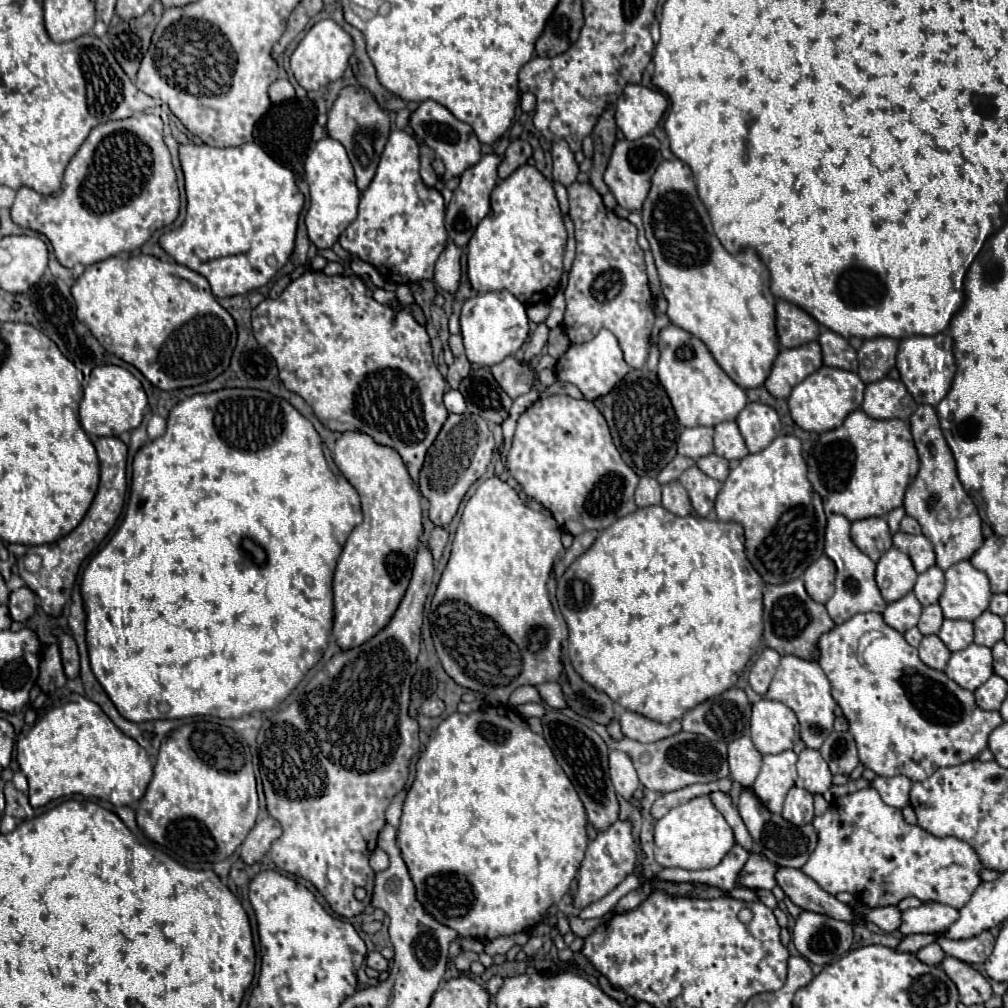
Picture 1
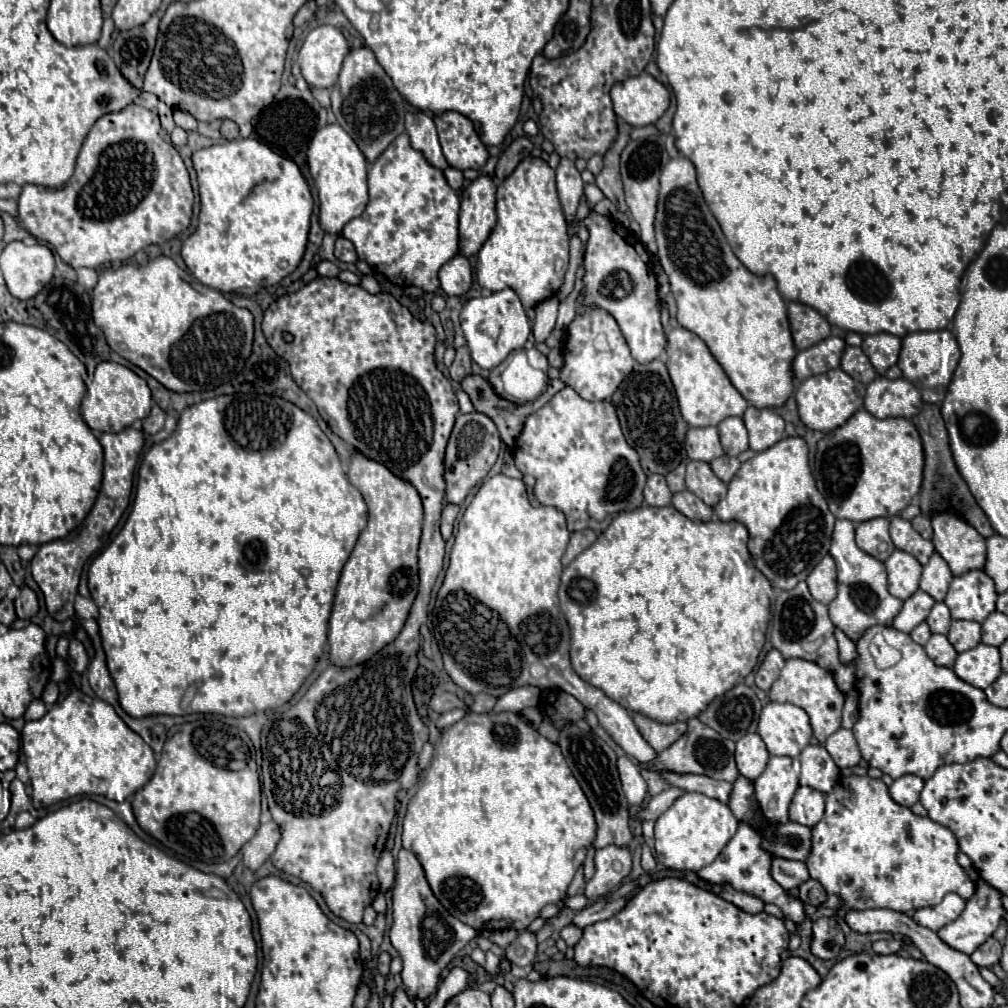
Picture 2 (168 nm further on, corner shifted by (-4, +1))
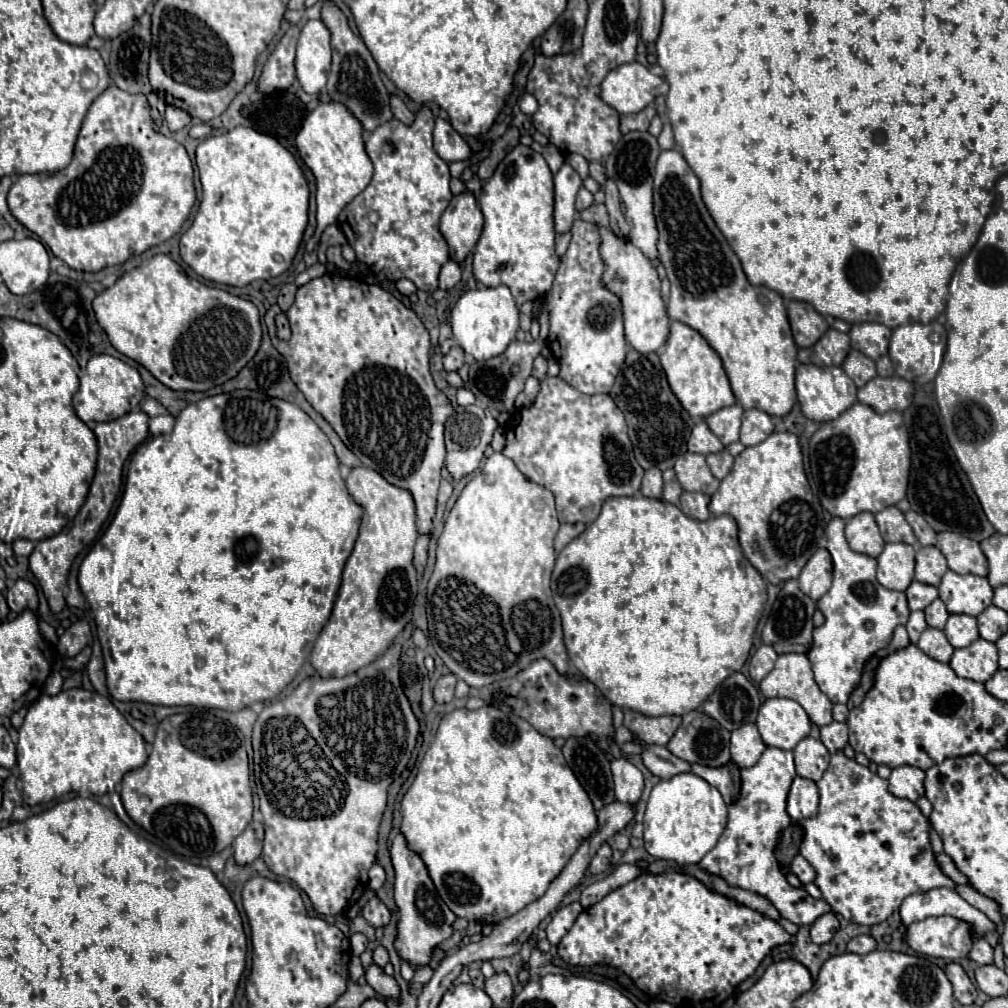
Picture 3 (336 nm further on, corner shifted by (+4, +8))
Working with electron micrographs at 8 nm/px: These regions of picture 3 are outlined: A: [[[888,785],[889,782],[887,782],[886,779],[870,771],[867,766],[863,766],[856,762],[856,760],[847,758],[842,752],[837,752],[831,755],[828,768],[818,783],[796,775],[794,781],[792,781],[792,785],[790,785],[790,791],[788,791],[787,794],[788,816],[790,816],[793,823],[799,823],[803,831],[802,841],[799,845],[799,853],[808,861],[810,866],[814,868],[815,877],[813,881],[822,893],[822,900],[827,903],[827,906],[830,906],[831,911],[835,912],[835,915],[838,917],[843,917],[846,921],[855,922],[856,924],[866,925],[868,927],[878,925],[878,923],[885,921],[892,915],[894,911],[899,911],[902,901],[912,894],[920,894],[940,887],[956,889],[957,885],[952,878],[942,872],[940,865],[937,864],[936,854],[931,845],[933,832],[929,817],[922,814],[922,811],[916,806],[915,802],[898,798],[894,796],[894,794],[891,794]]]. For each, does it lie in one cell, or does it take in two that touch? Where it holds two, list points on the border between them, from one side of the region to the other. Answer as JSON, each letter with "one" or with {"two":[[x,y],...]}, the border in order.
{"A":{"two":[[817,783],[817,811],[811,817],[798,822]]}}

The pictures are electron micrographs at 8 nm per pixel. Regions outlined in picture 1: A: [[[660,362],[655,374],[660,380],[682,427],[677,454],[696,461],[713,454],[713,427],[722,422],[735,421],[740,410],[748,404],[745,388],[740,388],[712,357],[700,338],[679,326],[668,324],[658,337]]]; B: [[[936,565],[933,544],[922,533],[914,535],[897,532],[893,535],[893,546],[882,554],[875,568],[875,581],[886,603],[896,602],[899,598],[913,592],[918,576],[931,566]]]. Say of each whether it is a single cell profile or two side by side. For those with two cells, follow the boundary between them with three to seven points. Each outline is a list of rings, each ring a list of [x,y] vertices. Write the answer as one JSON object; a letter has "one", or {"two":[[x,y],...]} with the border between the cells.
{"A":{"two":[[712,427],[696,425],[684,426],[682,428]]},"B":{"two":[[893,546],[909,557],[913,567],[919,574]]}}

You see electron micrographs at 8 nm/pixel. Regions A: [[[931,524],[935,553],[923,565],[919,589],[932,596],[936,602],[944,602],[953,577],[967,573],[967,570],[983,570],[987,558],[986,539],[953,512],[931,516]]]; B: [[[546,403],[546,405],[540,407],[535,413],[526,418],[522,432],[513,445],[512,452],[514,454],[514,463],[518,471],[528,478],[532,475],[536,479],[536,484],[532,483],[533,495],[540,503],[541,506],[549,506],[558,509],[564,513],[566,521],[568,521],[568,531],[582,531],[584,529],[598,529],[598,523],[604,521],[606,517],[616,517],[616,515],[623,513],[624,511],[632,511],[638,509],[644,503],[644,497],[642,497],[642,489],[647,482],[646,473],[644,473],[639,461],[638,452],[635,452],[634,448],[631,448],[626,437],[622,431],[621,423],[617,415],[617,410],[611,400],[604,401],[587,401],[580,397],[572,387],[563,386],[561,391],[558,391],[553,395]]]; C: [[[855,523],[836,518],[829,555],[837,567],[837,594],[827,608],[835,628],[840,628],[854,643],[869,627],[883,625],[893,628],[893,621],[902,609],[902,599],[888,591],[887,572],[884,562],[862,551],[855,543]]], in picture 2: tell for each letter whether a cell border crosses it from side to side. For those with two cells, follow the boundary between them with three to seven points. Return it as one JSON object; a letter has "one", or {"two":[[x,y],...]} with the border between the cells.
{"A":{"two":[[935,552],[941,556],[954,576]]},"B":"one","C":"one"}

